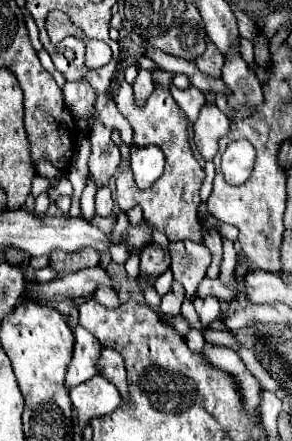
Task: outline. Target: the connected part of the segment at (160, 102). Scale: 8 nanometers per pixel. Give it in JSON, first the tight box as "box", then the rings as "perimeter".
{"box":[114,81,206,243],"perimeter":[[[122,81],[118,85],[118,89],[114,91],[114,103],[116,103],[118,111],[132,125],[134,143],[140,147],[156,145],[166,155],[166,169],[164,169],[162,177],[156,179],[156,183],[146,191],[136,189],[136,185],[132,181],[132,173],[128,167],[124,167],[120,171],[120,175],[116,179],[116,203],[118,203],[118,207],[122,211],[126,211],[132,205],[140,205],[146,221],[150,221],[152,227],[162,231],[170,243],[184,241],[184,239],[202,243],[202,225],[198,221],[196,209],[200,203],[198,191],[200,191],[202,181],[206,179],[206,173],[192,155],[190,141],[188,141],[188,119],[186,119],[184,111],[180,111],[178,103],[170,95],[170,91],[162,89],[162,87],[156,87],[144,105],[136,105],[134,95],[132,95],[132,87],[126,81]]]}

